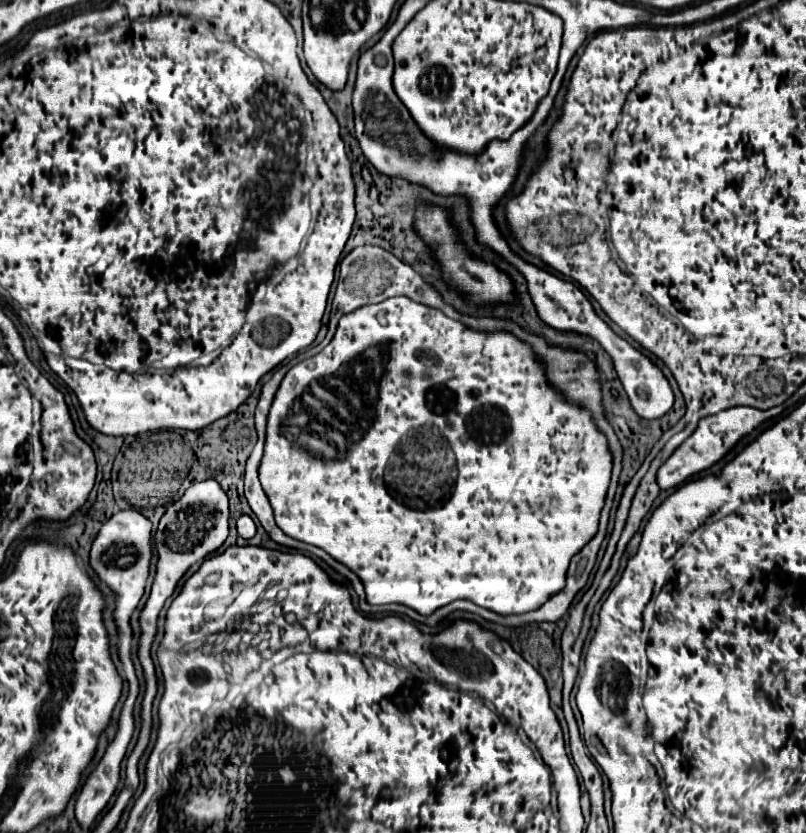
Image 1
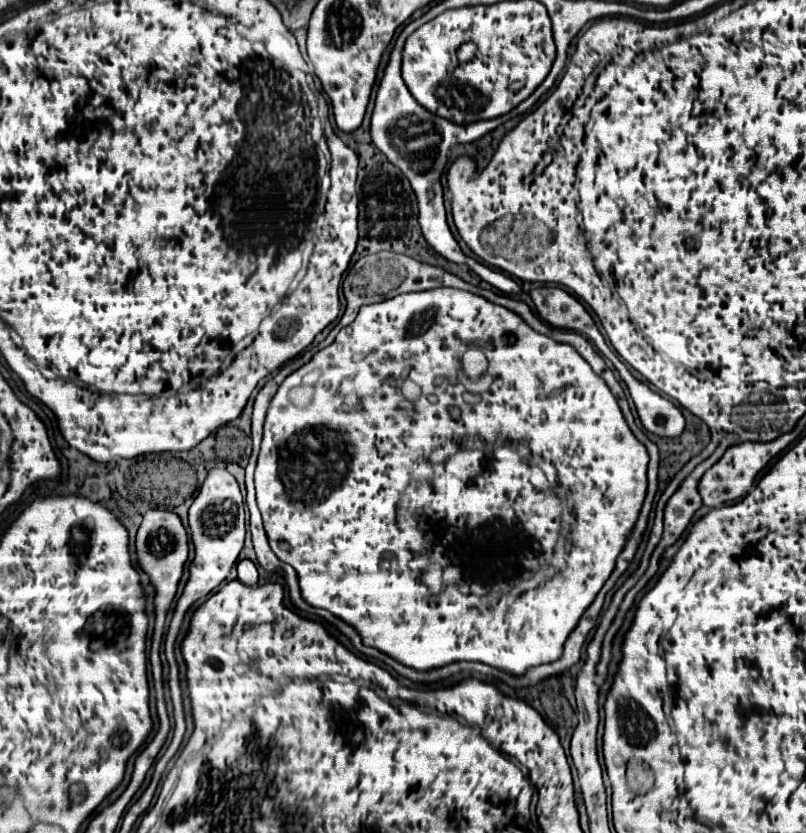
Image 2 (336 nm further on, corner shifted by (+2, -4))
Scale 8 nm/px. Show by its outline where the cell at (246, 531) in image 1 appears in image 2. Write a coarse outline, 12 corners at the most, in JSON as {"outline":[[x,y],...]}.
{"outline":[[250,559],[238,563],[238,581],[256,587],[258,571]]}

